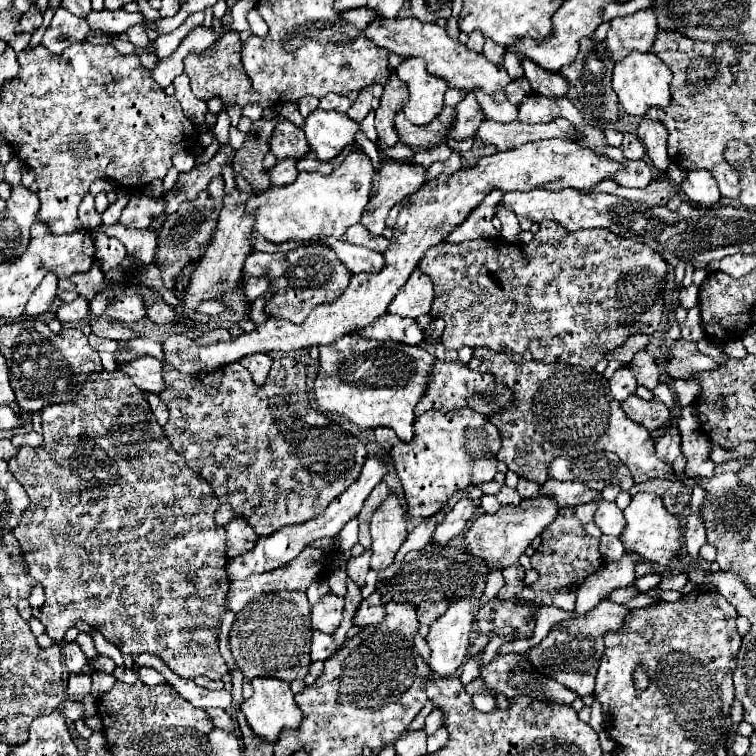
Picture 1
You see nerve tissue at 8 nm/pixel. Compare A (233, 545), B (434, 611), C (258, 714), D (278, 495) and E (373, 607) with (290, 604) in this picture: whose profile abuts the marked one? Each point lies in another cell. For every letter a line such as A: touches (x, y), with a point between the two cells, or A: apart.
A: apart
B: apart
C: touches (271, 676)
D: apart
E: apart

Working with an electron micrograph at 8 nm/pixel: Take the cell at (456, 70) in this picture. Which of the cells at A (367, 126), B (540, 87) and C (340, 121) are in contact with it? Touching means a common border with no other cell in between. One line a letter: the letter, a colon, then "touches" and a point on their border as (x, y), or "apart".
A: apart
B: touches (528, 83)
C: apart

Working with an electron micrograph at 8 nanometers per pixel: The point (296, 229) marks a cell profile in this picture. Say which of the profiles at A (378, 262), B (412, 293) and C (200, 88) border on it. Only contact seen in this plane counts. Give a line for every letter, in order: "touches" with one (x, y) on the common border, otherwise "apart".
A: touches (334, 237)
B: apart
C: apart

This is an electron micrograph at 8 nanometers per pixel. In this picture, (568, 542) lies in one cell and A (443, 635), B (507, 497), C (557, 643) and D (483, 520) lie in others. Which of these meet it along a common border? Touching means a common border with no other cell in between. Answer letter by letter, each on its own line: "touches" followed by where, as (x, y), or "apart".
A: apart
B: apart
C: apart
D: touches (550, 522)

